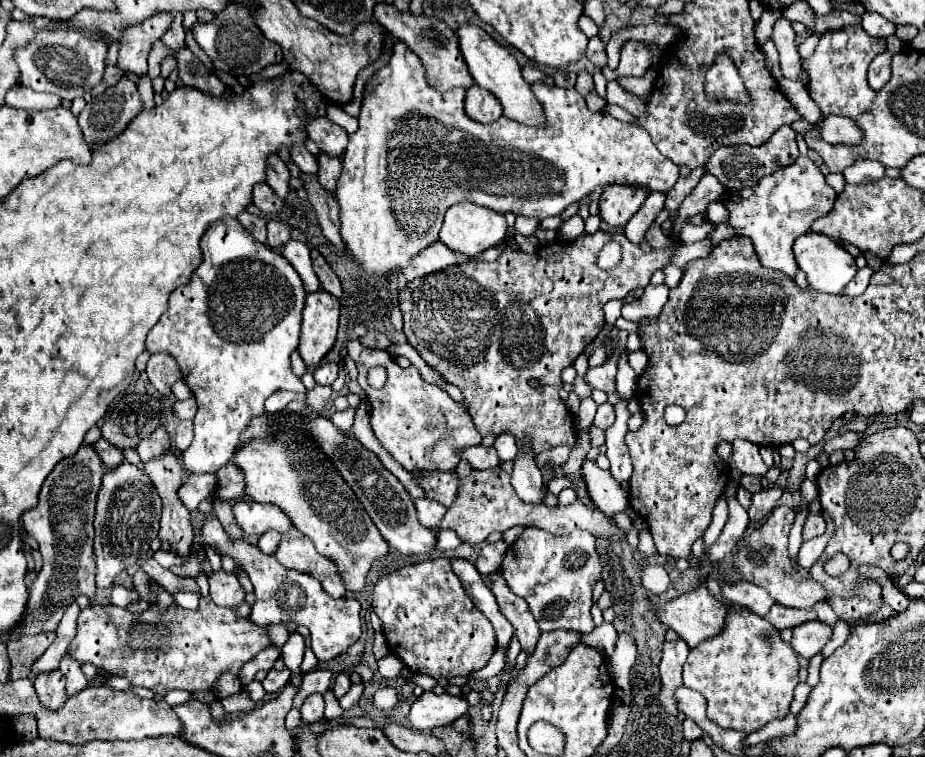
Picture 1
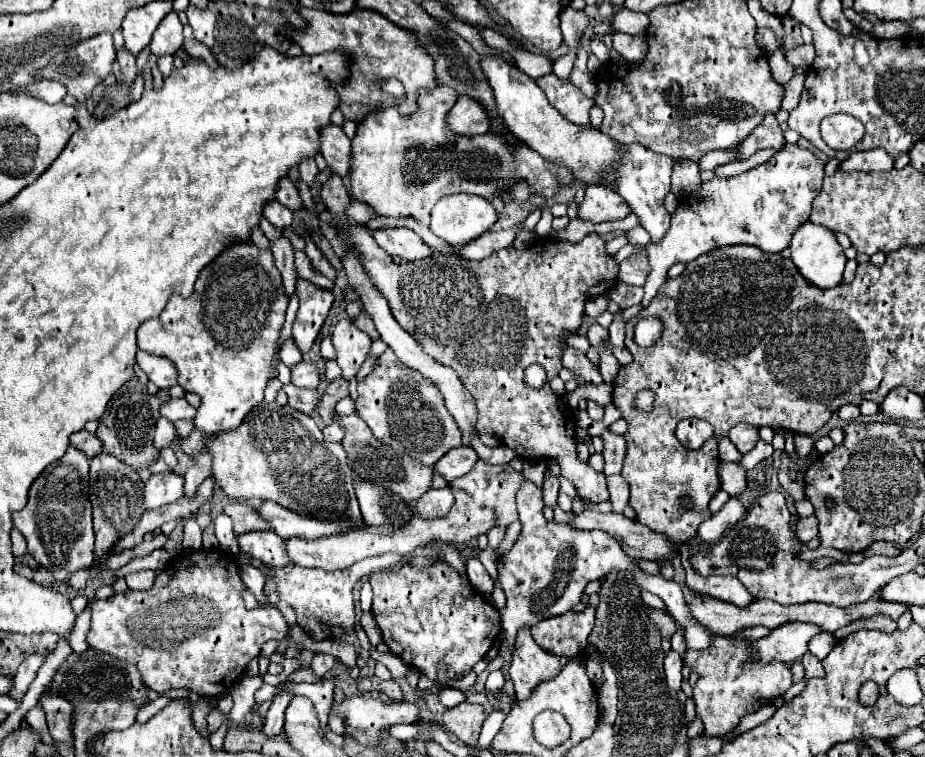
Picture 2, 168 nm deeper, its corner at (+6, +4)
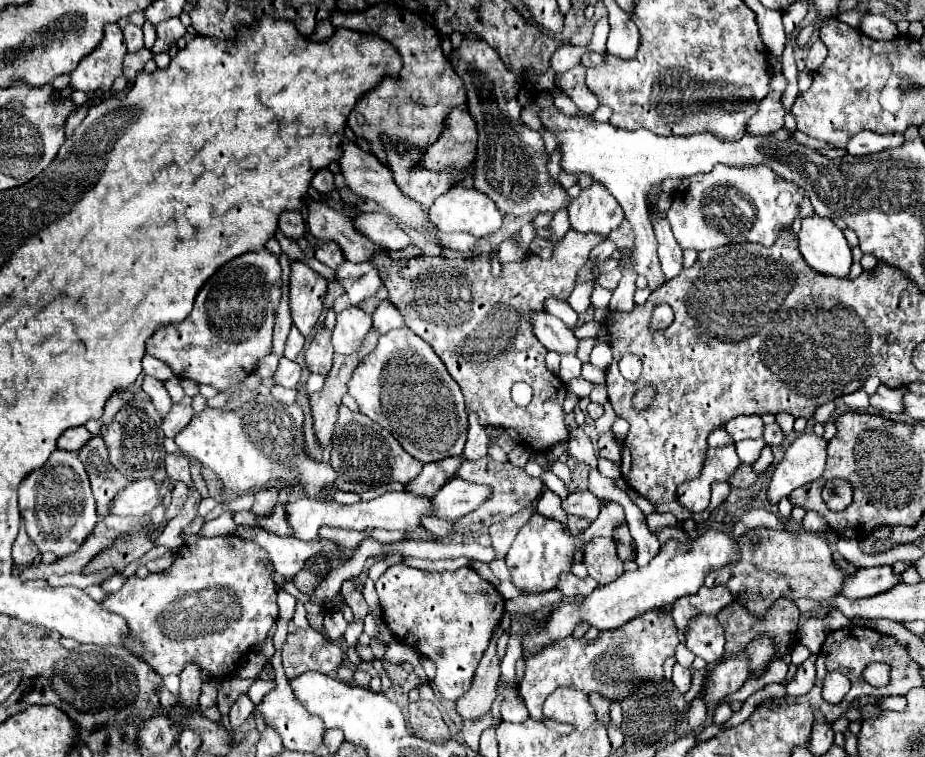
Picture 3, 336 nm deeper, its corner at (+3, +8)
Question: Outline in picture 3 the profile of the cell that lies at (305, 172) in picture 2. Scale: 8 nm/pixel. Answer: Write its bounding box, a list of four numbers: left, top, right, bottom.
[311,168,333,194]

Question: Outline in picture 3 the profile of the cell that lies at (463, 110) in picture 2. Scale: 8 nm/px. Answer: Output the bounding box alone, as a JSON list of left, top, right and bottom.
[423,106,477,168]

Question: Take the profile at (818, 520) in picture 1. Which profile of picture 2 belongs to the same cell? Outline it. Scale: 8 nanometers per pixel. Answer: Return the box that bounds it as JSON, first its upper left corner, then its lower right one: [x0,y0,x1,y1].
[796,516,818,542]

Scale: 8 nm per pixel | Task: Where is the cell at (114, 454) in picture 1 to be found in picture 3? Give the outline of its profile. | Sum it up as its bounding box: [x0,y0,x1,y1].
[59,426,91,450]

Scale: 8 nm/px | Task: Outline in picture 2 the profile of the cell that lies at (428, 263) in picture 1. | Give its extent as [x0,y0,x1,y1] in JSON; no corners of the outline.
[372,228,432,262]

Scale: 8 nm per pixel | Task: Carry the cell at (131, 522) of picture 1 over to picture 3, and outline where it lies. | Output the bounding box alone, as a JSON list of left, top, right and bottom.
[79,436,133,518]

